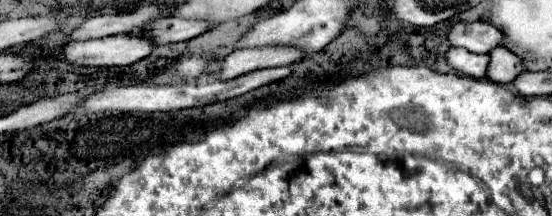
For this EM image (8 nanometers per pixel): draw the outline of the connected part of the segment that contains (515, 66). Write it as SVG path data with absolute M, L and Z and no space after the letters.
M496 47L490 53L490 65L488 65L488 79L494 83L512 83L520 73L524 73L526 67L518 55L514 55L506 47Z

